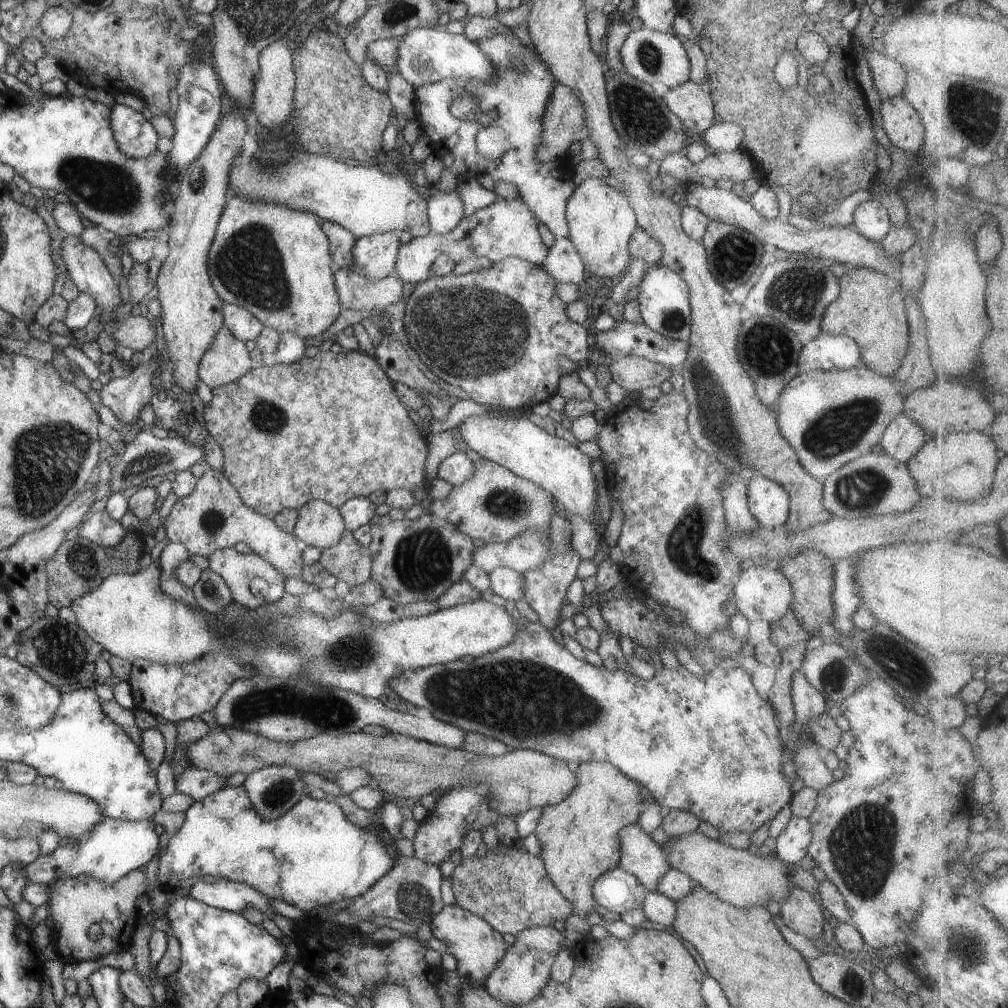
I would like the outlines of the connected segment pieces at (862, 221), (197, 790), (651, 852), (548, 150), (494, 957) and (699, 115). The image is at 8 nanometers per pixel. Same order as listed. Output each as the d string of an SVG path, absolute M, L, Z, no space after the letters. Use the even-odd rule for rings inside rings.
M876 196L856 207L852 226L862 236L877 242L893 229L887 208Z
M197 767L184 770L175 778L176 791L190 796L194 801L216 794L218 790L226 787L226 782L228 782L226 776L218 776Z
M639 822L620 830L619 868L632 874L647 892L658 893L658 882L672 866L661 846L640 827Z
M556 83L542 118L542 142L534 152L536 162L546 164L561 159L573 142L584 141L588 135L584 118L578 96L564 84Z
M455 904L446 905L431 920L433 936L444 940L448 944L448 953L457 960L456 971L464 976L470 983L485 986L484 982L492 970L498 966L498 962L506 954L507 944L497 930L493 929L484 918L476 916L469 910L458 907Z
M690 80L672 88L663 98L668 109L690 132L703 134L716 122L711 93Z

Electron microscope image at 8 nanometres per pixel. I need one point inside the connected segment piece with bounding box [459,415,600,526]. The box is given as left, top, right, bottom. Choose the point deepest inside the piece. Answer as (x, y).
(565, 472)

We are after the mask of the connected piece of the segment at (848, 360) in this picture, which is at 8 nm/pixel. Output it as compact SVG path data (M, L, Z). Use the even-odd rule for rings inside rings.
M820 332L802 347L798 357L800 373L811 370L852 370L862 364L861 352L853 338Z

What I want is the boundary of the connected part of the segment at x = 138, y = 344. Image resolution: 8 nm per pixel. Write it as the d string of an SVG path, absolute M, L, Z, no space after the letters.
M129 315L119 319L118 323L118 327L110 334L112 339L134 353L144 351L155 341L156 330L144 316Z

